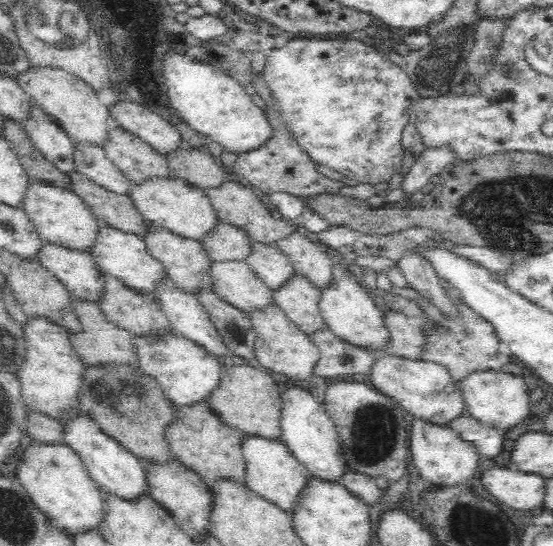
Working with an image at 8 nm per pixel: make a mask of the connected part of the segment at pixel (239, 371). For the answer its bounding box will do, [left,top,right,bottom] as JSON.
[206,361,282,438]

